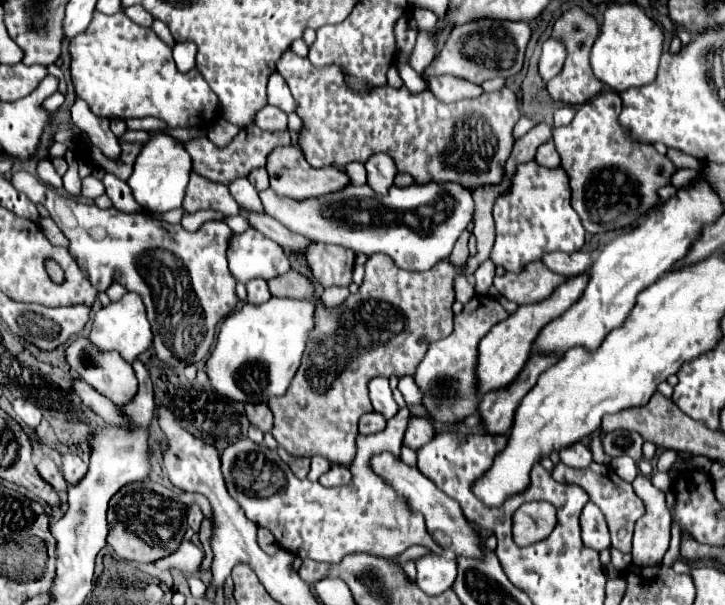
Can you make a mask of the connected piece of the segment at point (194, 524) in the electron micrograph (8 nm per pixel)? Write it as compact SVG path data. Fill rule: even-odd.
M191 506L191 508L189 508L187 524L189 524L189 528L191 528L191 530L199 532L199 526L201 526L201 520L203 520L203 518L205 518L205 516L203 516L203 512L199 510L199 506Z

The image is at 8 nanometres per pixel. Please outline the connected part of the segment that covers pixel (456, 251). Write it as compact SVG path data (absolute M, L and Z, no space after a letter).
M469 232L461 234L461 238L457 240L457 246L453 248L451 256L449 256L449 262L453 264L453 268L457 266L457 270L461 270L469 258L469 252L467 252L467 240L469 240Z

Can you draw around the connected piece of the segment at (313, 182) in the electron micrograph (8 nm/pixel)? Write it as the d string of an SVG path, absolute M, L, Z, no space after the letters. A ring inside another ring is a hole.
M279 146L267 156L267 172L271 180L271 188L287 198L311 198L311 196L321 196L329 194L333 190L341 190L341 186L349 184L349 178L345 172L341 172L335 166L325 166L325 168L313 168L305 160L305 154L297 146Z

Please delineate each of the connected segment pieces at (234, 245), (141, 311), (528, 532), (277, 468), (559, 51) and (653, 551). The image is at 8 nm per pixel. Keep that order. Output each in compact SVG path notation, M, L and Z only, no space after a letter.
M253 228L233 238L227 260L239 282L249 282L253 278L269 280L291 270L289 252Z
M127 292L119 302L111 302L109 306L103 306L93 320L93 328L91 328L91 336L89 336L91 344L99 350L99 352L119 352L121 358L125 362L133 362L141 352L145 352L151 346L153 334L151 334L151 326L147 322L145 316L145 306L139 298L139 294Z
M549 502L523 504L513 514L513 540L519 546L541 542L556 526L556 510Z
M401 408L399 414L387 422L383 432L357 438L357 456L351 462L353 478L347 492L343 492L341 486L323 488L319 482L299 480L277 452L259 446L249 438L229 444L221 454L221 470L227 490L245 510L249 520L267 528L283 550L289 550L301 560L311 558L315 562L337 564L343 556L353 552L397 558L413 544L423 544L431 548L433 554L439 554L441 548L429 538L421 514L417 514L409 502L371 468L371 458L375 454L391 452L395 458L401 458L407 420L409 408Z
M549 38L543 42L543 52L539 58L539 74L545 82L549 82L563 66L565 60L565 50L561 46L561 42Z
M637 474L633 488L647 508L647 516L635 526L633 562L637 562L637 566L657 566L661 564L671 540L671 514L665 506L665 494L643 474Z

